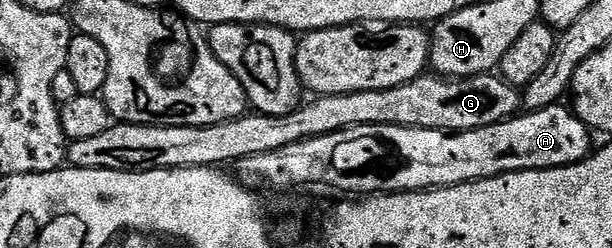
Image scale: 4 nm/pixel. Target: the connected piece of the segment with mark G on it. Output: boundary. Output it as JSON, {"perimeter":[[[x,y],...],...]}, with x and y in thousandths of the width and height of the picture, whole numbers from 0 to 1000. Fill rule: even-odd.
{"perimeter":[[[786,294],[776,310],[691,302],[639,359],[515,387],[507,403],[477,460],[446,472],[408,448],[400,472],[340,512],[186,496],[176,528],[170,528],[170,544],[113,573],[111,649],[124,681],[175,681],[204,698],[240,698],[250,681],[335,681],[369,673],[405,625],[431,625],[431,609],[451,609],[458,593],[471,593],[471,577],[490,577],[507,552],[528,552],[583,504],[652,504],[757,536],[842,468],[848,452],[853,383],[819,302]]]}

